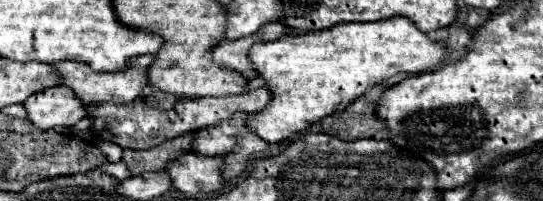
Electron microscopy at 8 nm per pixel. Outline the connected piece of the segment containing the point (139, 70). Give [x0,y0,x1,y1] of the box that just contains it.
[55,54,155,104]

